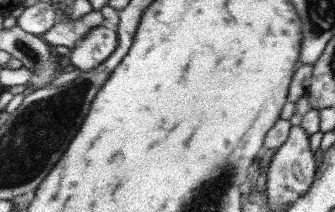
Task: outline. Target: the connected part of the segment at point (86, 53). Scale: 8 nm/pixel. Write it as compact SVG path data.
M98 26L72 49L71 64L82 74L97 69L117 51L119 35L115 27Z

